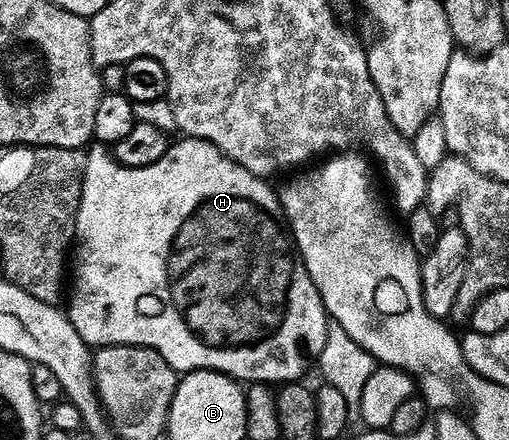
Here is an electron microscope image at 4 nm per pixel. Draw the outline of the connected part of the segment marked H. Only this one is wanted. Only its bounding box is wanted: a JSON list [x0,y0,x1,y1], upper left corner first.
[66,135,330,383]

